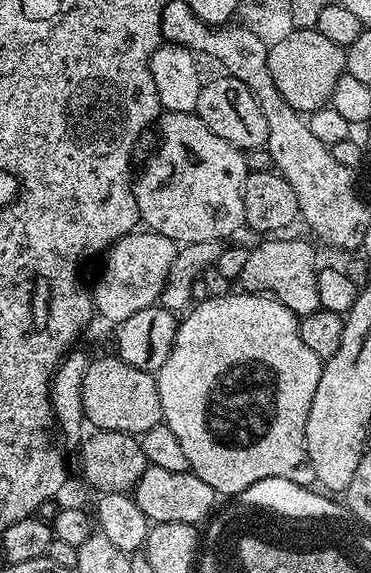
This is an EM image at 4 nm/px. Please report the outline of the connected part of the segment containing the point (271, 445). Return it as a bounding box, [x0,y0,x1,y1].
[157,291,324,497]

